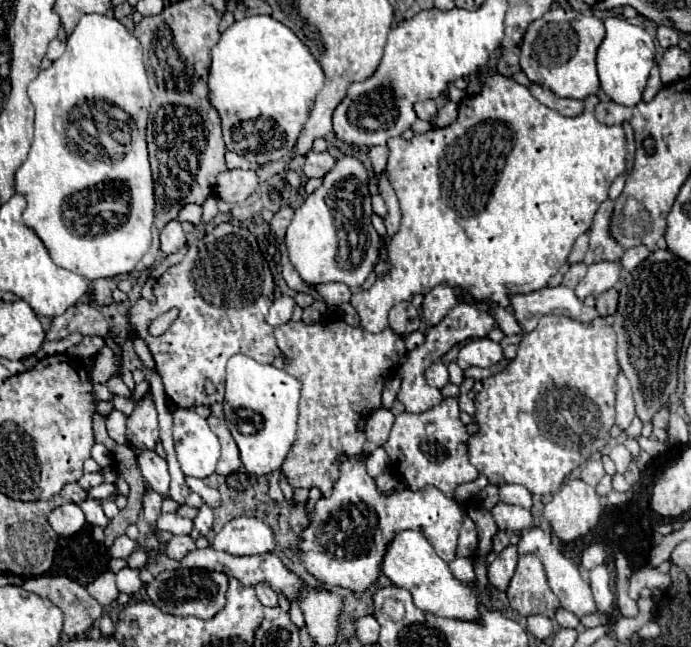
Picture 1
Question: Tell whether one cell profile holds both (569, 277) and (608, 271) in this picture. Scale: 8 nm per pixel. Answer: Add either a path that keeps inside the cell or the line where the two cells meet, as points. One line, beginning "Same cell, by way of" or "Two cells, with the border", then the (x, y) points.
Two cells, with the border (574, 289), (585, 278), (585, 275), (588, 271), (588, 267)

